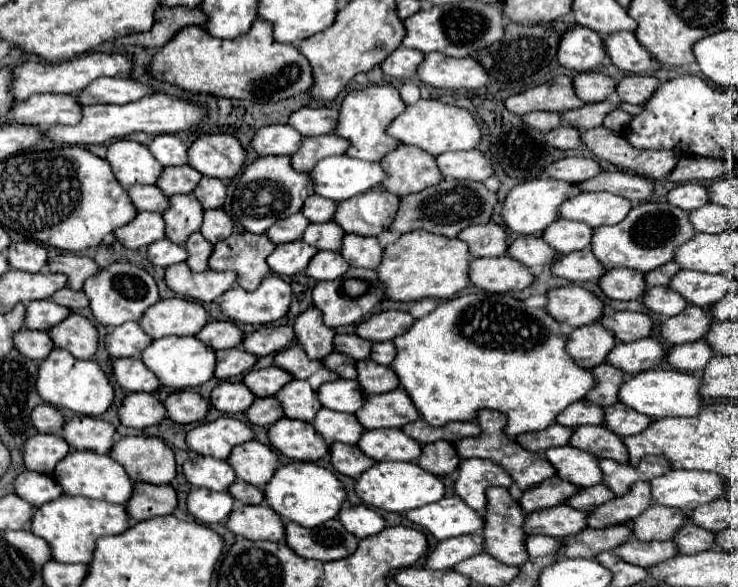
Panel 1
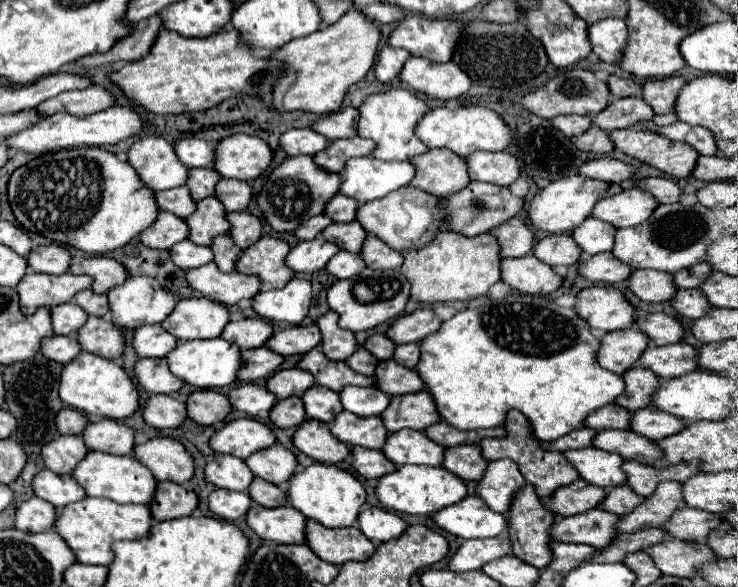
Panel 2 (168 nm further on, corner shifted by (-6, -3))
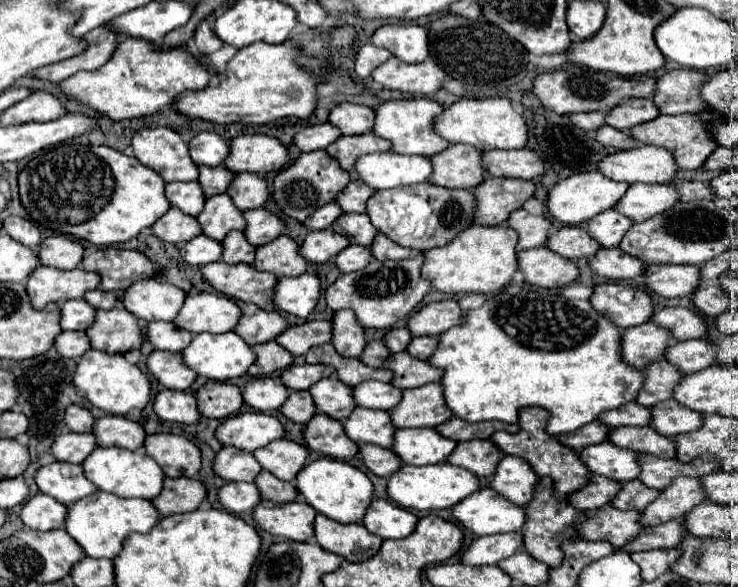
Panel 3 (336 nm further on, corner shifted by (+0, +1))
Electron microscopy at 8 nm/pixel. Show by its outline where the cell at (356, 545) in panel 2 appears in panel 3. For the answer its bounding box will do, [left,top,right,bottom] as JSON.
[315,514,381,562]

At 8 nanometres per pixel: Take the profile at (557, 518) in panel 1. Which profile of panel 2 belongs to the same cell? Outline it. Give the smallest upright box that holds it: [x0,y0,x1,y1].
[551,508,619,550]

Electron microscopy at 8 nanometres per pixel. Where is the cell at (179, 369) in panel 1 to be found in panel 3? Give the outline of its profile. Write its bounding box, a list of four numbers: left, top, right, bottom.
[181,332,255,382]

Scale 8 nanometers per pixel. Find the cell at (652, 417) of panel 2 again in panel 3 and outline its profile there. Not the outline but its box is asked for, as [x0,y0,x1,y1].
[651,400,701,438]

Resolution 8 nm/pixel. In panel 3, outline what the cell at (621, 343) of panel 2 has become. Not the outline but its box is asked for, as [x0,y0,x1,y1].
[621,320,671,368]

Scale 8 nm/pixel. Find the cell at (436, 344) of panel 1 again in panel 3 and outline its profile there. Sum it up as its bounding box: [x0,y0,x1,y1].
[427,286,643,436]

